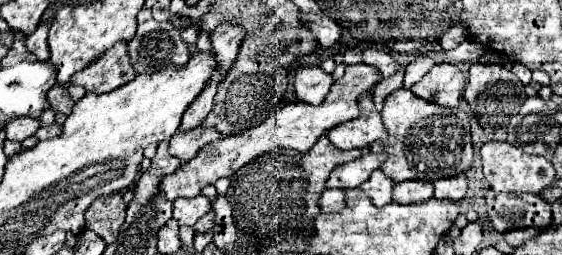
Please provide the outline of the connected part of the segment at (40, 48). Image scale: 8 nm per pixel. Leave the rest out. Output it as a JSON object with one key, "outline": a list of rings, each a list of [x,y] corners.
{"outline":[[[50,21],[48,23],[42,23],[28,39],[26,39],[26,47],[28,51],[32,51],[38,59],[46,61],[50,57],[50,51],[48,51],[48,31],[50,31]]]}

